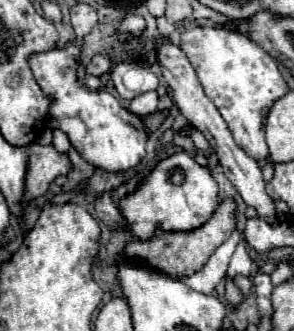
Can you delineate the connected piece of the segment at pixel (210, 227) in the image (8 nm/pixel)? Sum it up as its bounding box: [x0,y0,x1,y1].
[120,198,238,278]

